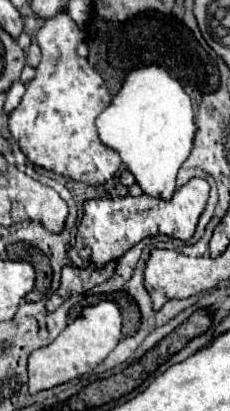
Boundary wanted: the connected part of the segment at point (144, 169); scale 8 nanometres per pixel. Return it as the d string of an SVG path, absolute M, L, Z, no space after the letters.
M147 65L129 71L117 95L111 97L109 105L95 119L95 125L101 143L119 153L145 195L173 197L177 171L193 149L197 125L191 97L165 67Z

